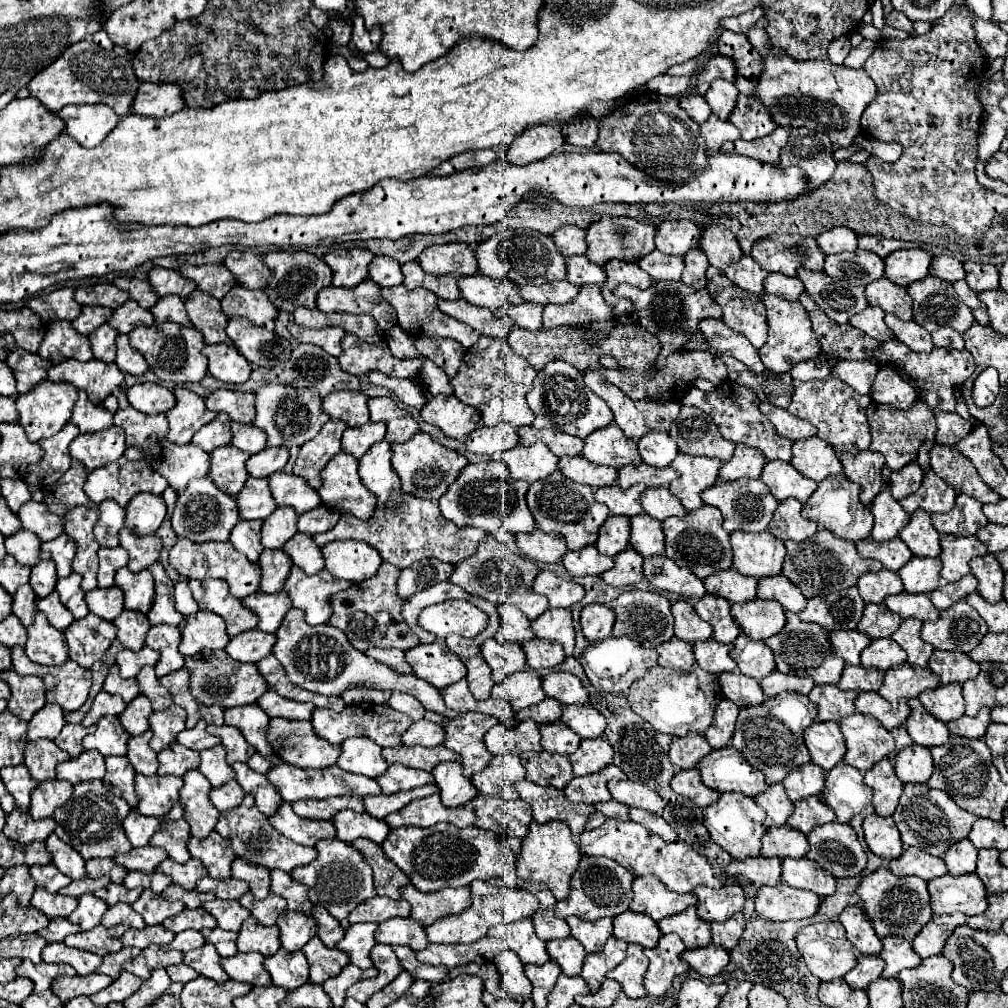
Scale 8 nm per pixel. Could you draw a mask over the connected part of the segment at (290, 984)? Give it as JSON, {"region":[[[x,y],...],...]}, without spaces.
{"region":[[[283,947],[275,953],[265,957],[265,969],[271,973],[273,985],[285,989],[297,989],[309,979],[309,963],[301,951],[285,951]]]}

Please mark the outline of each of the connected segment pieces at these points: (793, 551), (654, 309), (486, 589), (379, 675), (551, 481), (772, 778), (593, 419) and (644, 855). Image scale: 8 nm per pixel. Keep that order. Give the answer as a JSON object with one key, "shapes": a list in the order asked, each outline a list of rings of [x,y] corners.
{"shapes":[[[[827,529],[817,531],[807,541],[785,541],[785,547],[787,547],[787,555],[785,555],[785,563],[783,563],[781,573],[785,573],[785,577],[791,583],[795,583],[807,599],[853,587],[863,573],[879,571],[883,567],[875,559],[859,557],[853,541],[839,539]]],[[[659,281],[653,283],[649,289],[637,289],[627,283],[621,283],[613,289],[617,297],[631,299],[635,305],[635,311],[639,315],[639,323],[643,329],[647,329],[651,335],[655,335],[661,343],[659,359],[667,359],[671,353],[679,351],[685,347],[685,343],[691,339],[691,335],[699,329],[699,321],[703,319],[721,319],[721,307],[709,297],[707,289],[691,289],[683,285],[683,281]]],[[[487,535],[485,541],[479,543],[477,553],[473,557],[469,557],[463,563],[455,565],[449,581],[463,587],[473,597],[487,599],[487,601],[491,601],[495,605],[511,603],[511,605],[519,607],[529,619],[533,619],[533,617],[539,617],[543,611],[549,609],[547,597],[537,595],[533,591],[533,587],[531,587],[537,573],[539,573],[539,567],[535,565],[535,561],[529,561],[525,557],[515,555],[507,545],[499,543],[495,535]]],[[[289,609],[285,619],[281,621],[281,627],[277,629],[277,643],[273,647],[273,655],[283,663],[287,677],[295,685],[321,693],[321,695],[341,695],[349,687],[367,685],[373,689],[407,691],[413,697],[417,697],[421,705],[425,705],[425,709],[445,715],[445,721],[451,721],[459,715],[457,711],[451,711],[449,707],[445,707],[441,693],[431,683],[415,675],[399,675],[387,665],[379,665],[375,659],[369,659],[361,651],[353,649],[347,637],[331,625],[315,625],[315,627],[307,625],[301,609]]],[[[561,471],[535,481],[527,493],[527,505],[537,521],[537,527],[545,533],[563,535],[567,541],[567,551],[579,551],[597,541],[597,531],[603,521],[609,517],[607,505],[601,505],[593,499],[593,489],[581,483],[567,479]]],[[[779,693],[767,697],[763,705],[743,707],[735,723],[735,735],[731,745],[759,771],[763,771],[767,785],[779,783],[787,773],[803,763],[809,763],[809,751],[803,743],[803,729],[817,719],[817,705],[807,695]]],[[[551,361],[545,369],[541,369],[533,381],[533,389],[527,393],[527,403],[535,413],[533,427],[535,429],[557,429],[575,437],[585,439],[593,431],[607,427],[613,421],[611,409],[599,399],[581,377],[581,371],[565,361]]],[[[607,819],[601,827],[593,831],[583,831],[579,837],[579,845],[583,853],[595,857],[609,857],[619,865],[631,869],[635,875],[655,875],[675,893],[691,893],[699,885],[711,889],[723,887],[723,883],[715,877],[711,865],[707,863],[707,857],[699,855],[697,851],[693,851],[693,847],[689,847],[683,841],[665,843],[661,837],[633,821]]]]}

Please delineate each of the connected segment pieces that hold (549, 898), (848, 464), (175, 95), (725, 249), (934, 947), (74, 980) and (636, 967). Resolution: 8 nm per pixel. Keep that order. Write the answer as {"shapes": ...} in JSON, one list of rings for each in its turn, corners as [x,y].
{"shapes":[[[[525,883],[525,889],[535,893],[535,897],[539,899],[539,909],[531,917],[537,937],[543,941],[569,937],[569,925],[563,919],[557,919],[553,915],[553,909],[557,903],[553,893],[543,883]]],[[[863,451],[857,455],[851,453],[841,453],[839,455],[841,463],[843,463],[843,471],[845,475],[855,481],[857,485],[861,485],[861,501],[871,507],[871,501],[877,497],[877,493],[883,487],[883,479],[881,479],[881,469],[885,465],[883,455],[875,453],[875,451]]],[[[141,83],[131,105],[131,113],[143,117],[163,117],[173,115],[183,109],[179,87],[171,83]]],[[[723,225],[705,227],[701,233],[699,247],[705,251],[709,263],[721,271],[727,269],[727,265],[731,265],[743,257],[735,235]]],[[[933,915],[923,933],[913,939],[913,949],[919,953],[923,959],[941,955],[941,949],[949,935],[955,931],[955,927],[967,923],[965,915]]],[[[91,973],[87,977],[75,975],[75,977],[57,977],[51,983],[51,991],[61,999],[61,1003],[67,1003],[73,997],[79,995],[93,995],[105,987],[109,987],[113,983],[111,977],[107,975],[99,975],[99,973]]],[[[631,943],[623,963],[619,963],[615,969],[611,969],[607,973],[607,977],[619,981],[627,997],[631,997],[631,999],[645,997],[647,993],[643,987],[643,975],[647,971],[647,965],[649,965],[649,961],[643,953],[643,947],[637,943]]]]}

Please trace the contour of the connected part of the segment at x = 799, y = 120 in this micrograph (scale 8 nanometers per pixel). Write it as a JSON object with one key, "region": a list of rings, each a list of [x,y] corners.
{"region":[[[767,55],[763,71],[755,85],[753,97],[759,99],[773,121],[781,127],[809,127],[829,135],[831,143],[851,147],[855,137],[861,135],[859,119],[865,107],[875,99],[875,83],[863,69],[849,69],[825,61],[795,61],[789,55]]]}

